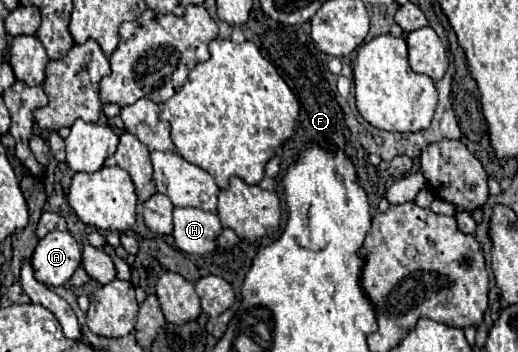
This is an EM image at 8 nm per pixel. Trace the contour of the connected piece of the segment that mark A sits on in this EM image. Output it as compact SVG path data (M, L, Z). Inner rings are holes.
M48 232L32 254L34 274L46 286L64 286L82 260L82 248L70 232Z

